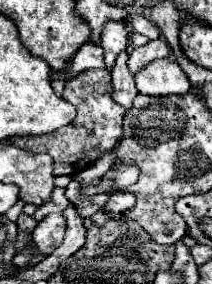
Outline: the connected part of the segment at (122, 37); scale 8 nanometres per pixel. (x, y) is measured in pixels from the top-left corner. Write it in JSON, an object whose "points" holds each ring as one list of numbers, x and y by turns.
{"points":[[108,21,100,35,100,47,104,49,104,61,106,69,110,71,114,67,116,55,128,47,130,27,126,21]]}

